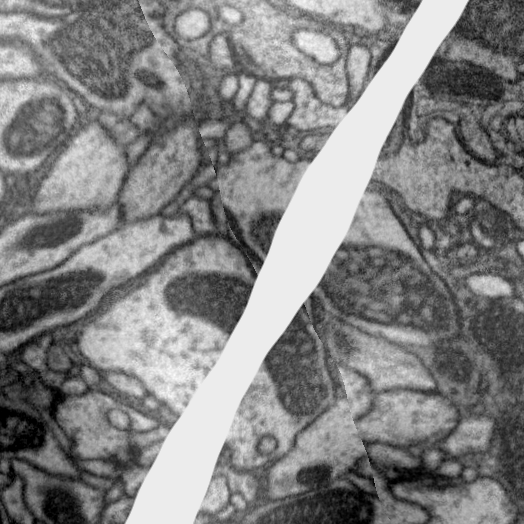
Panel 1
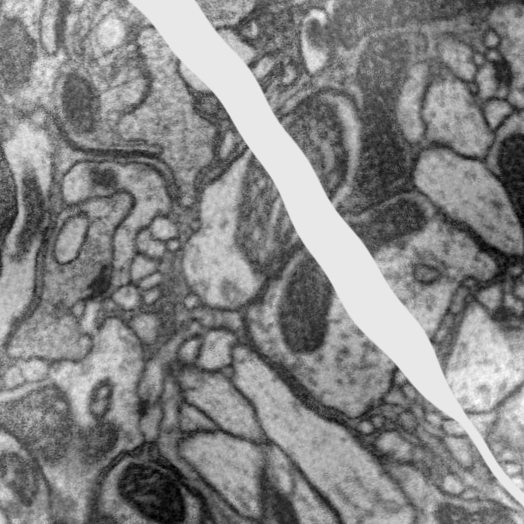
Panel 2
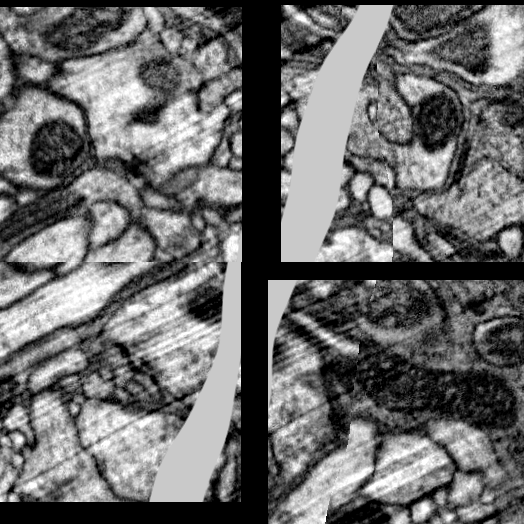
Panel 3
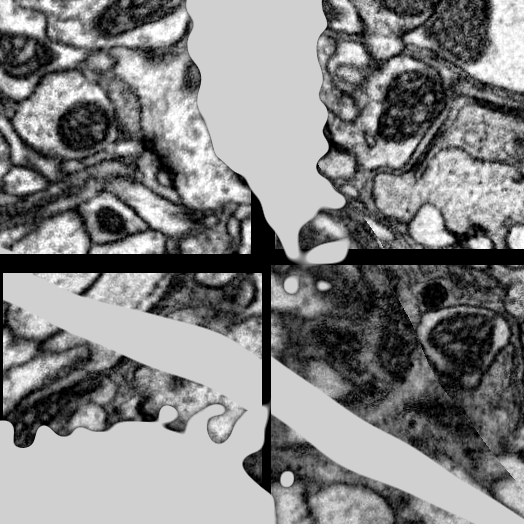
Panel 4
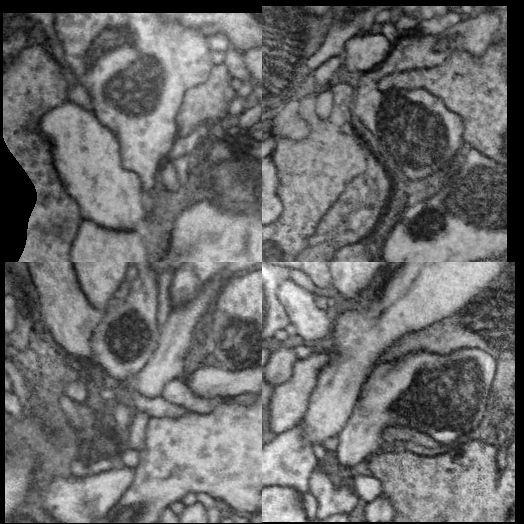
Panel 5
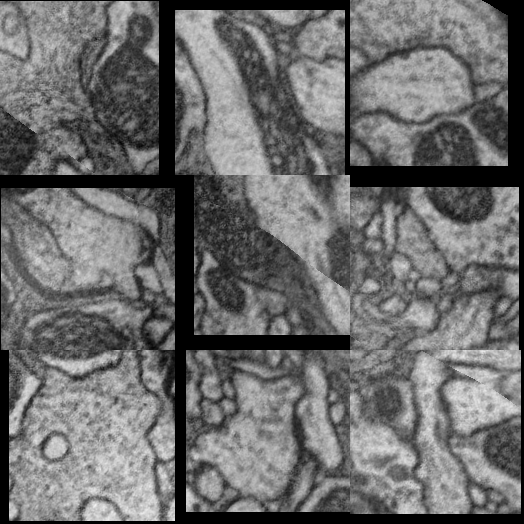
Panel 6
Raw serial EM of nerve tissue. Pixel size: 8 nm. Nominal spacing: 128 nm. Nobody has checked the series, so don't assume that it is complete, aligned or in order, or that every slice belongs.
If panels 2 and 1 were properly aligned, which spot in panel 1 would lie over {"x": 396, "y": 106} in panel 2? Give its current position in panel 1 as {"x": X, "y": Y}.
{"x": 402, "y": 366}

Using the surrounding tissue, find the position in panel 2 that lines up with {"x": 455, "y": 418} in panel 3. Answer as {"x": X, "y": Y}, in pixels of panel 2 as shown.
{"x": 405, "y": 94}

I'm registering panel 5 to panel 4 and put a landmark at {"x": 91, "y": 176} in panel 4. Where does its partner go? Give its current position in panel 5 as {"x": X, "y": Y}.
{"x": 183, "y": 336}

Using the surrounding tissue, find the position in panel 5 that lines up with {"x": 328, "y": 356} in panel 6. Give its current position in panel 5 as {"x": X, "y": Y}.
{"x": 113, "y": 417}

